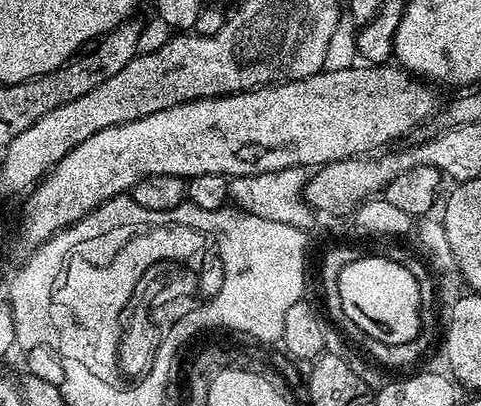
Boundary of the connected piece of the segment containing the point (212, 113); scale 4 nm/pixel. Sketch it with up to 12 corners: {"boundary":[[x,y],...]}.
{"boundary":[[355,64],[104,128],[29,191],[37,248],[148,176],[381,151],[429,81]]}

